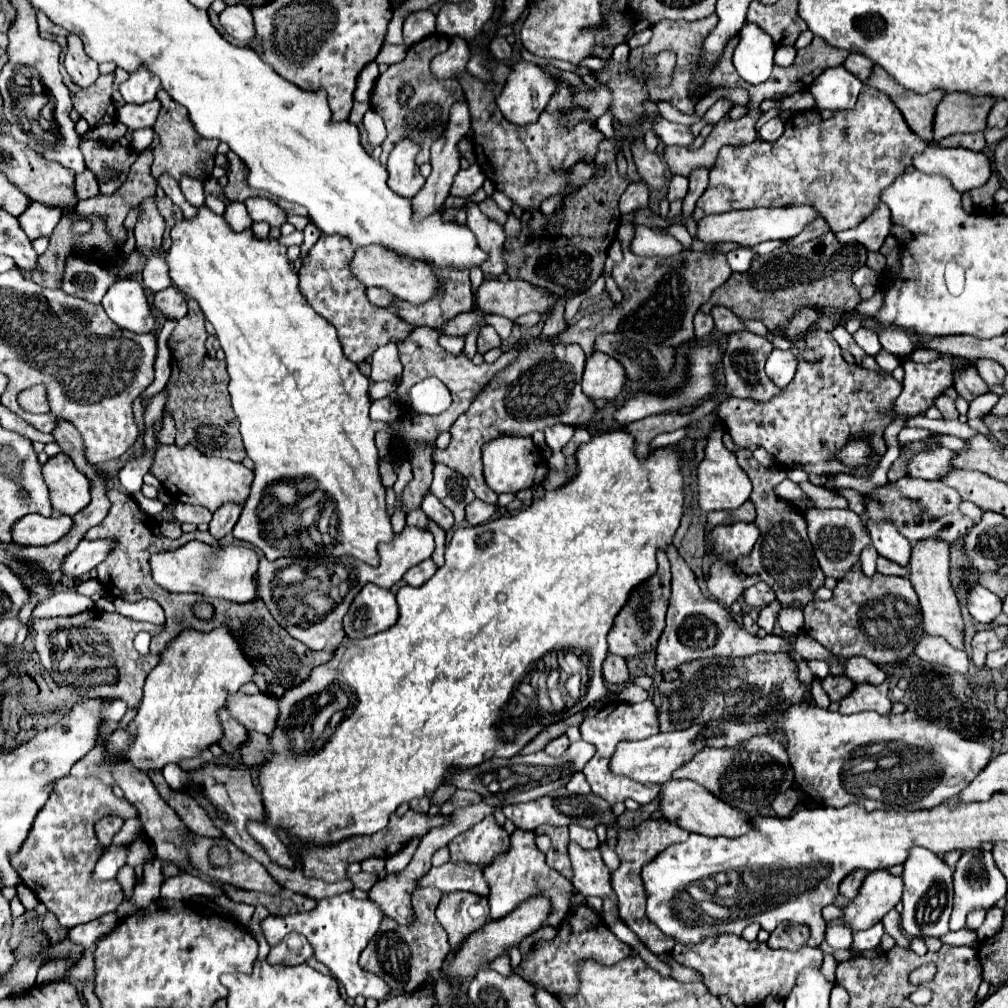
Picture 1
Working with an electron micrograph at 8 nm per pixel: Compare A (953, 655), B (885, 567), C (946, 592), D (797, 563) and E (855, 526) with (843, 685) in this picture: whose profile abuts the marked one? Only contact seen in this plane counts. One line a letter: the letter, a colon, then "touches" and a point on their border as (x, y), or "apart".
A: apart
B: apart
C: apart
D: apart
E: apart

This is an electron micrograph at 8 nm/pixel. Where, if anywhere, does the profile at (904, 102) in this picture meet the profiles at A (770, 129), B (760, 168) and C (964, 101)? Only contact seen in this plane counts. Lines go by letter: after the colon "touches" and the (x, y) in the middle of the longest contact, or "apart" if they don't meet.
A: apart
B: touches (899, 111)
C: touches (932, 129)

